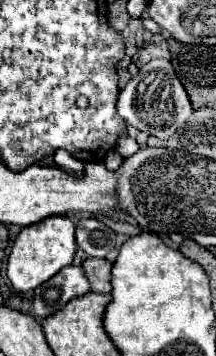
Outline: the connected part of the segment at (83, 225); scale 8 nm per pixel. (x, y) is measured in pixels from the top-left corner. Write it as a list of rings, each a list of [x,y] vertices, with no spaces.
[[[95,217],[79,219],[75,225],[75,239],[89,257],[103,257],[103,245],[111,249],[115,245],[115,233]]]

